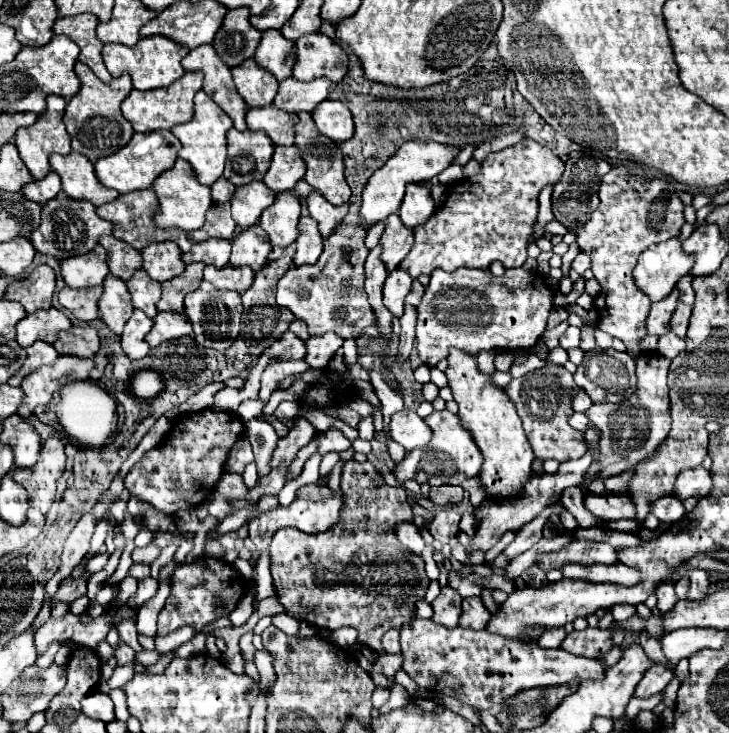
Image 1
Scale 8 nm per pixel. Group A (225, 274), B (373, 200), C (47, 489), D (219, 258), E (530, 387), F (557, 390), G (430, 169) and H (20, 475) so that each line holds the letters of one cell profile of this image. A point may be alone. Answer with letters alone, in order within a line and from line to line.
A
B G
C H
D
E F

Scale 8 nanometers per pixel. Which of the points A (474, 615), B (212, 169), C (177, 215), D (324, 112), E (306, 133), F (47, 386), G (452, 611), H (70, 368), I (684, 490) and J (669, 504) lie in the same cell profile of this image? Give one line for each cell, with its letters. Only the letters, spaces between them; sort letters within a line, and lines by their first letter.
A
B
C
D
E
F H
G
I
J

